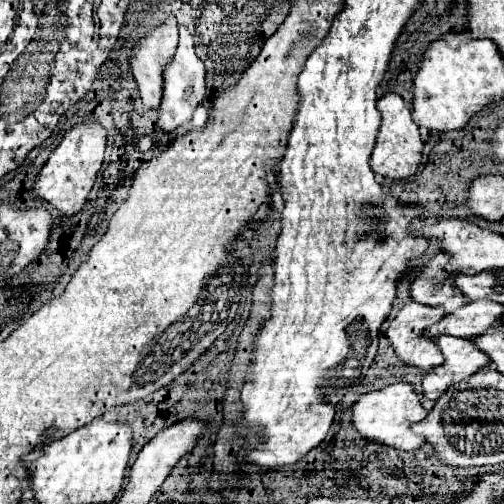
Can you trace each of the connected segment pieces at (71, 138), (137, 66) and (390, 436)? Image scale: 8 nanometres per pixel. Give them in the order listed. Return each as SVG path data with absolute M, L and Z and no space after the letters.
M81 123L65 133L61 145L53 151L45 167L35 179L33 193L37 199L51 203L63 217L71 217L87 201L87 195L95 183L95 177L103 165L105 153L105 131L99 123Z
M171 17L165 25L155 27L139 45L135 45L133 53L135 57L131 59L131 71L135 75L135 81L141 91L143 105L149 109L159 109L161 105L161 95L163 95L163 71L165 63L173 59L173 51L177 49L177 21Z
M401 381L401 383L389 385L385 389L365 393L365 395L361 395L359 403L353 405L351 413L353 413L353 427L365 439L379 441L379 443L385 443L385 445L391 445L397 449L405 449L405 451L413 451L423 445L423 437L417 433L411 433L411 425L425 419L427 411L423 409L419 395L415 393L411 383Z

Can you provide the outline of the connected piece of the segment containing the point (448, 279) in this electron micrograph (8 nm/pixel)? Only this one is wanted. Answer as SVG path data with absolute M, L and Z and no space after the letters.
M439 253L429 261L429 267L419 271L419 275L411 283L411 297L419 303L437 307L443 305L447 313L453 313L457 307L471 303L457 287L455 279L445 271L445 263L449 255Z

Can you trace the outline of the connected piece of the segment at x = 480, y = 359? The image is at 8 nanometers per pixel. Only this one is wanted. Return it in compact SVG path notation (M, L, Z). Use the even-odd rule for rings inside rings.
M443 335L437 337L435 343L445 355L445 363L423 377L423 393L429 399L439 399L453 383L459 383L489 365L489 357L479 347L473 347L473 341Z

